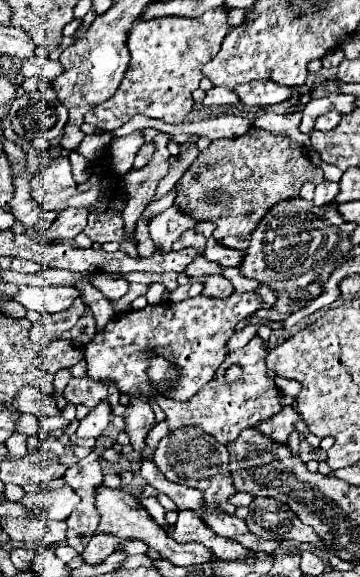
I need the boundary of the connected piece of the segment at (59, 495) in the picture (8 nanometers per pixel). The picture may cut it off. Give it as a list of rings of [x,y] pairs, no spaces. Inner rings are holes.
[[[63,486],[59,490],[49,490],[49,492],[39,492],[25,496],[21,500],[23,506],[45,510],[47,518],[53,520],[67,520],[69,512],[79,504],[79,496],[73,492],[73,488]]]

